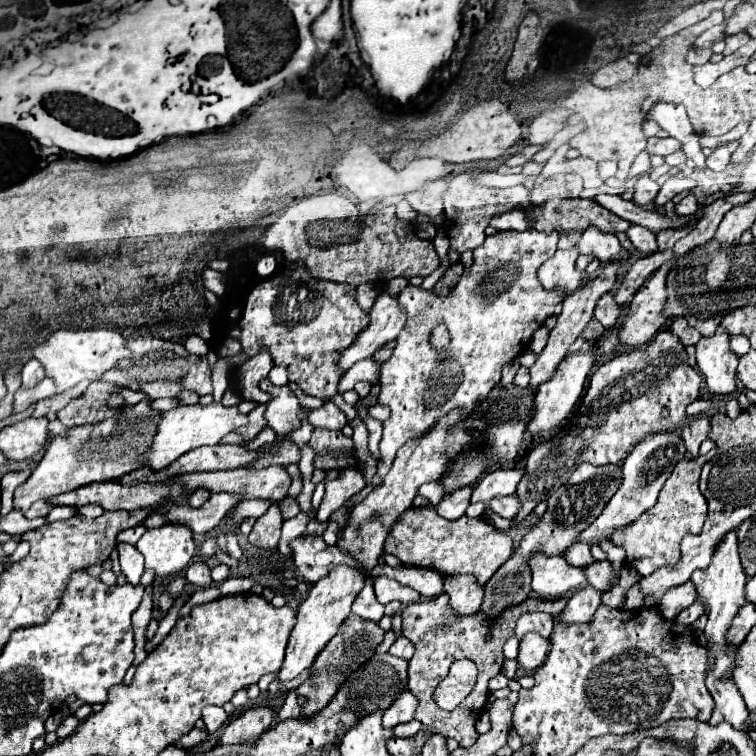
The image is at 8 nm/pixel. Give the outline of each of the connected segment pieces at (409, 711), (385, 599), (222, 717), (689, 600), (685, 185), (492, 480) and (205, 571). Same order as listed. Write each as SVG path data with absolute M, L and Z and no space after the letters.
M406 689L402 691L402 695L398 695L398 699L394 699L394 703L384 711L384 719L382 723L386 727L396 727L400 723L408 723L412 721L414 717L414 711L418 707L418 699Z
M374 577L374 593L382 605L388 605L390 601L400 601L402 605L410 605L420 599L418 591L414 591L412 587L404 587L388 577Z
M204 707L202 721L206 723L206 731L214 733L228 721L228 715L226 715L226 711L222 707Z
M682 583L678 587L672 587L664 593L664 597L660 599L658 607L660 607L660 613L666 615L666 619L672 619L676 617L682 609L686 609L688 605L692 605L694 601L698 599L696 595L696 587L694 583Z
M670 177L670 179L662 185L662 189L660 189L660 193L658 193L658 197L656 197L654 205L656 205L656 207L662 207L664 203L672 201L672 197L674 197L676 193L690 191L692 187L696 187L692 179L684 179L684 177Z
M496 469L486 473L480 483L474 487L472 493L472 503L476 501L484 501L486 503L486 515L490 515L492 511L488 509L488 503L492 497L498 495L514 495L520 479L522 479L522 469Z
M194 561L192 565L188 565L186 569L186 579L190 585L194 587L210 587L212 585L212 577L210 577L210 567L202 561Z

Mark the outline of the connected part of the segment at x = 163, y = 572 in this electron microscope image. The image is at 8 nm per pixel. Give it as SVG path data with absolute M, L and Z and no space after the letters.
M164 525L148 529L138 539L136 549L144 555L148 569L154 569L156 575L166 577L180 573L190 563L196 545L188 527Z

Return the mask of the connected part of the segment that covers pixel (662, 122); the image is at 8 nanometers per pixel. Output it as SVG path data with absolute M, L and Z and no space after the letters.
M658 103L654 105L654 109L648 113L648 119L656 121L664 131L670 133L670 137L680 133L680 127L690 127L688 115L684 105L674 105L674 103Z

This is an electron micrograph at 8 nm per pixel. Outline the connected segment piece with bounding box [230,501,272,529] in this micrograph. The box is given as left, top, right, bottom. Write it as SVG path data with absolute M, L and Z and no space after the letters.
M244 501L244 503L240 503L234 511L230 511L230 527L232 527L232 529L240 527L240 523L242 523L244 519L248 519L248 517L258 519L258 517L262 517L270 507L272 507L270 501Z

